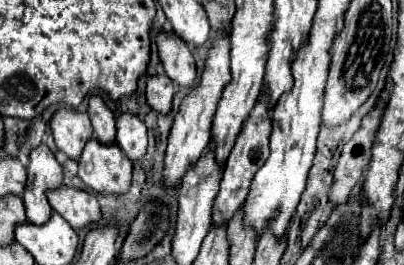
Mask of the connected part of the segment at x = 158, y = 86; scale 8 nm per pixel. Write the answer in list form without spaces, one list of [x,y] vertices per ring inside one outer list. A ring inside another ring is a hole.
[[[151,76],[147,80],[147,104],[159,112],[159,114],[169,114],[173,106],[173,94],[175,86],[167,76]]]

